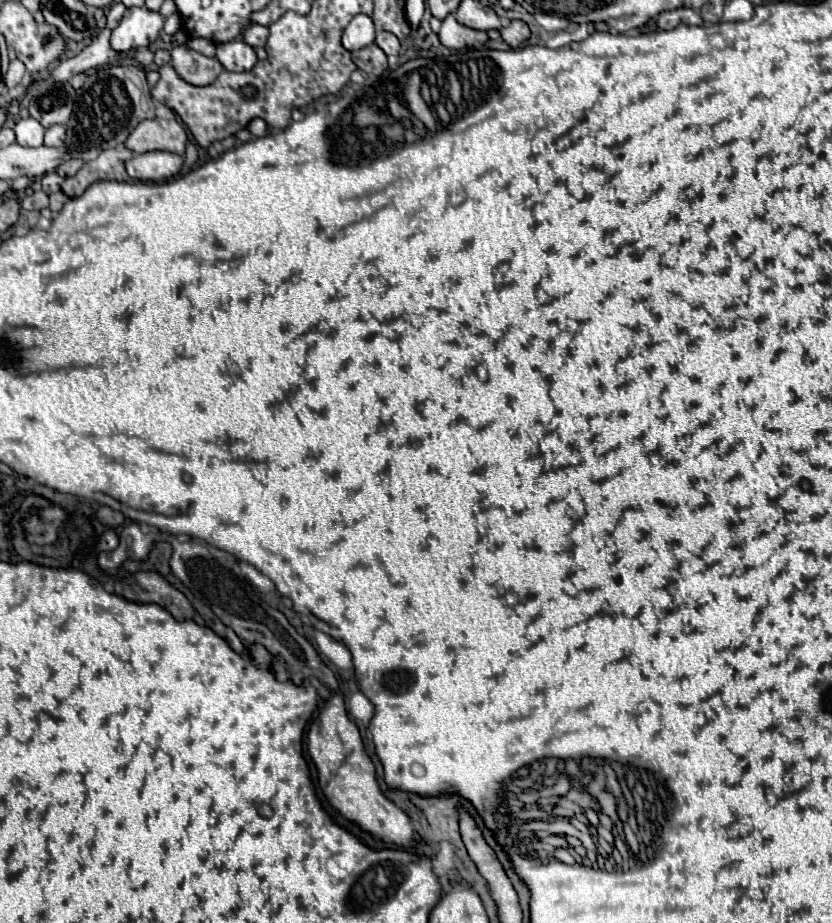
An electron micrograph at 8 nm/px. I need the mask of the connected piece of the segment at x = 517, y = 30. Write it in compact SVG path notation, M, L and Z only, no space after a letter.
M513 20L507 28L501 30L501 36L511 48L519 48L523 44L523 40L529 38L529 28L521 20Z

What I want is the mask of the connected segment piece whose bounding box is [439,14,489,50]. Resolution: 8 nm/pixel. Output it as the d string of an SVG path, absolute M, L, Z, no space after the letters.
M451 14L451 16L447 16L443 20L441 32L439 32L439 40L447 48L461 50L461 48L481 48L489 40L489 36L487 36L487 32L479 32L479 30L473 30L473 28L465 28Z

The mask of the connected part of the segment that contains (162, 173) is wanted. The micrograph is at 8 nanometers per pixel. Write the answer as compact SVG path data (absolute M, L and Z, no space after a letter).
M145 152L127 162L127 174L141 182L163 182L173 178L183 168L185 158L171 152Z

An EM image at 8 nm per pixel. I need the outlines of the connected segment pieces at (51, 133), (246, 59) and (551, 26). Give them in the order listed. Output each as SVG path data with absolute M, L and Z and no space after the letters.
M51 126L45 132L45 146L61 146L65 140L65 126Z
M231 40L225 44L217 44L217 60L229 72L245 72L255 66L257 56L255 50L243 40Z
M537 12L537 14L533 14L533 16L541 27L550 32L566 30L569 26L567 18L561 18L561 16L555 16L555 14L543 14L543 12Z

